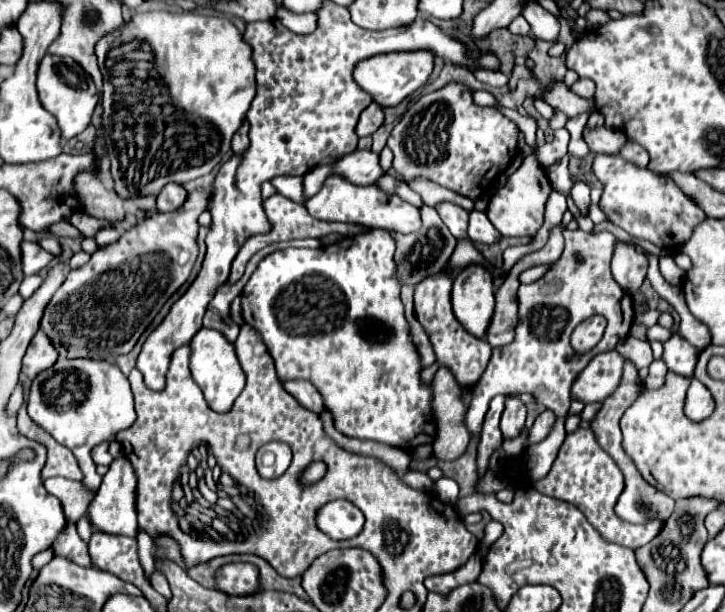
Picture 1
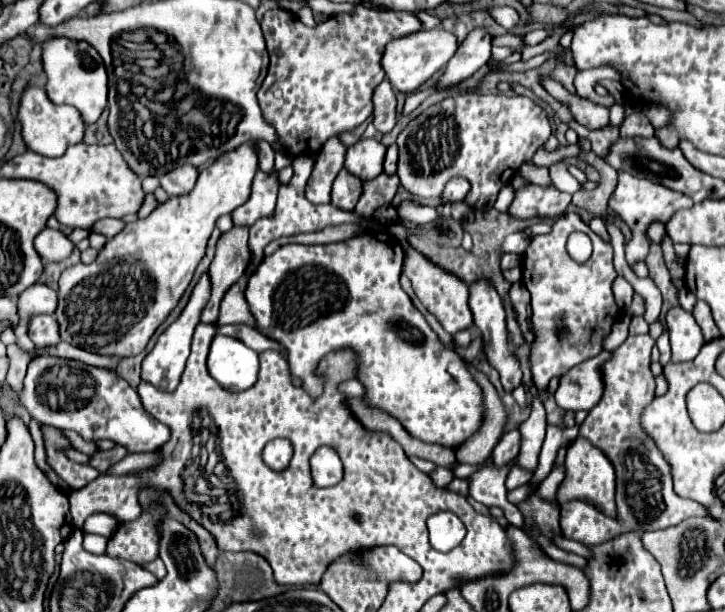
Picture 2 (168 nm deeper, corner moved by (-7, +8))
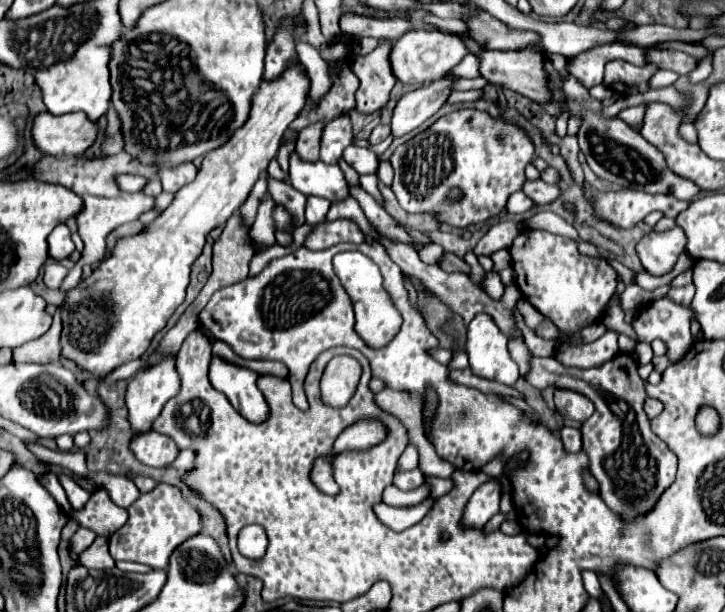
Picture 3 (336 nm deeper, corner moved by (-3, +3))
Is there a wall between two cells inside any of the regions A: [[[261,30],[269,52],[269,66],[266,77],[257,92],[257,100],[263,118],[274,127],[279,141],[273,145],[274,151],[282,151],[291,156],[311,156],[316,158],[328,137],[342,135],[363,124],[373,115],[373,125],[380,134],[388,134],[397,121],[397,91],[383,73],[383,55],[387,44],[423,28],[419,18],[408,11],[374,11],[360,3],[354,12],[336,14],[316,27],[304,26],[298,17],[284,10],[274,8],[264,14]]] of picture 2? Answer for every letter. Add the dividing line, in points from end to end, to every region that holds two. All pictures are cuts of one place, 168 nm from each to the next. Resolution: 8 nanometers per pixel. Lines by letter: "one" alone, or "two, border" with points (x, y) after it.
A: two, border (385, 79), (373, 89), (371, 97), (373, 114)

